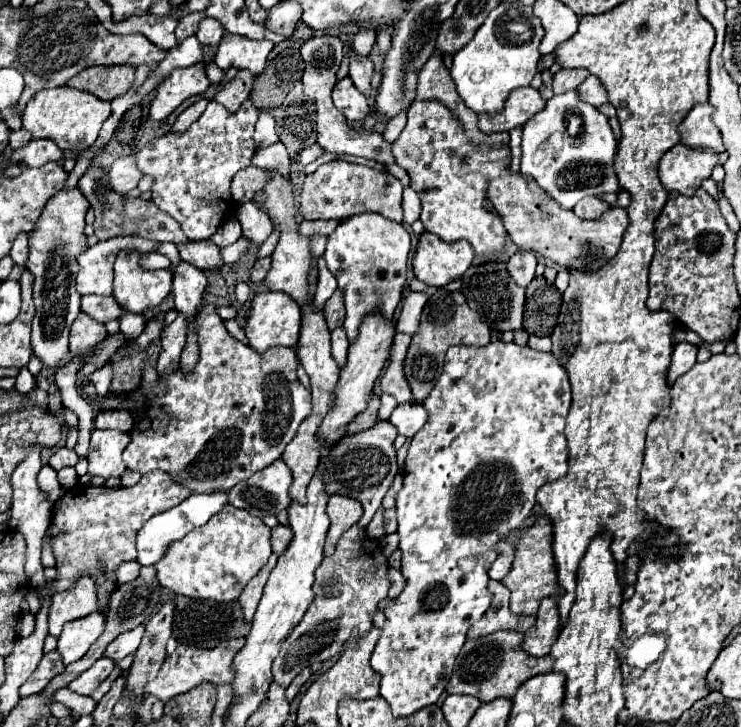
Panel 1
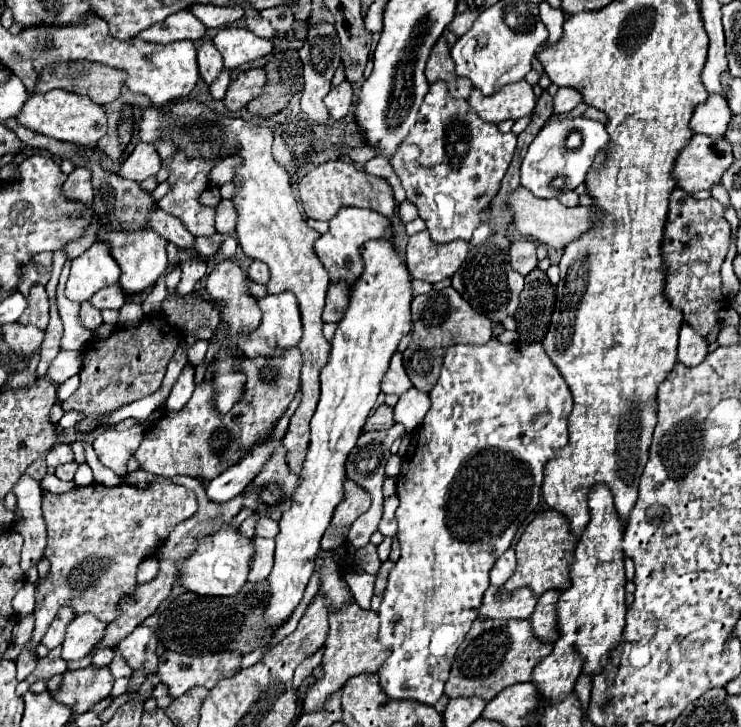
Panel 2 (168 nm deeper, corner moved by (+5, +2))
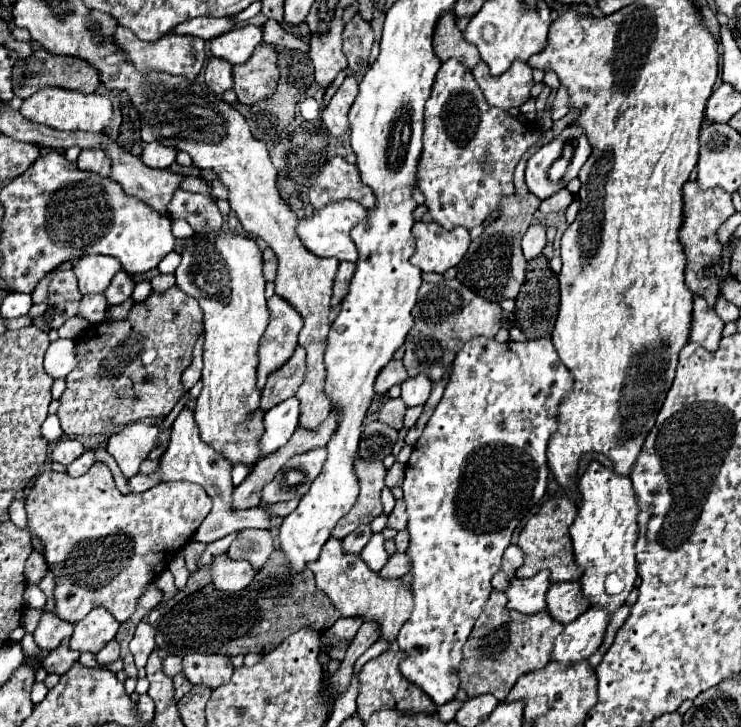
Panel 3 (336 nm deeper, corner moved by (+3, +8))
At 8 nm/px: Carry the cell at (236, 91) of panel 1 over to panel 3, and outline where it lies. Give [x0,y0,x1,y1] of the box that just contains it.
[233,43,279,105]

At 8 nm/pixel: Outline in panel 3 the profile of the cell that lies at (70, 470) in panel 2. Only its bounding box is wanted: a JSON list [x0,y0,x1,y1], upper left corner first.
[67,451,95,477]

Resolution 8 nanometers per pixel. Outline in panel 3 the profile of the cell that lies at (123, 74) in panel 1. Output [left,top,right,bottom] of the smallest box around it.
[11,49,101,99]

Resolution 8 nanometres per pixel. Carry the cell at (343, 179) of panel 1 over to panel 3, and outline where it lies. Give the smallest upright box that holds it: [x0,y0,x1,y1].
[309,157,375,209]

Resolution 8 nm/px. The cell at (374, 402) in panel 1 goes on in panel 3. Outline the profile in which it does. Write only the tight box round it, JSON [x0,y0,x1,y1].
[377,399,407,431]

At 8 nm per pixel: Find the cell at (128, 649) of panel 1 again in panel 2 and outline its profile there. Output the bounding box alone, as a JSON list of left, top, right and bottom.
[117,625,151,669]

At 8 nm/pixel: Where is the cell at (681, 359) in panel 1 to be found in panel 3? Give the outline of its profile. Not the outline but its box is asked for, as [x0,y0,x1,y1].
[689,295,725,351]

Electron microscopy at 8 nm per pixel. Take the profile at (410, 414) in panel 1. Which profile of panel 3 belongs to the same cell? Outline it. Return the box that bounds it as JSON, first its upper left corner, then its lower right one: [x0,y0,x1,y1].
[401,375,431,405]

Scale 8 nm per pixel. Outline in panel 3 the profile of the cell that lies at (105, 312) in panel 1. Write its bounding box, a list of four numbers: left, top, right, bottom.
[105,271,135,305]

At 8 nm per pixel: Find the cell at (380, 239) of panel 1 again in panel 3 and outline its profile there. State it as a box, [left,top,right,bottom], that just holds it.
[297,199,367,261]

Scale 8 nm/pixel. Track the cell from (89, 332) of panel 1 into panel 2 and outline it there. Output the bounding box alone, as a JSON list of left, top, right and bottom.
[79,301,103,331]

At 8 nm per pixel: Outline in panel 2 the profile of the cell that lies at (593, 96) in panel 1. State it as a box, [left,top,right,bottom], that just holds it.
[553,87,581,113]

